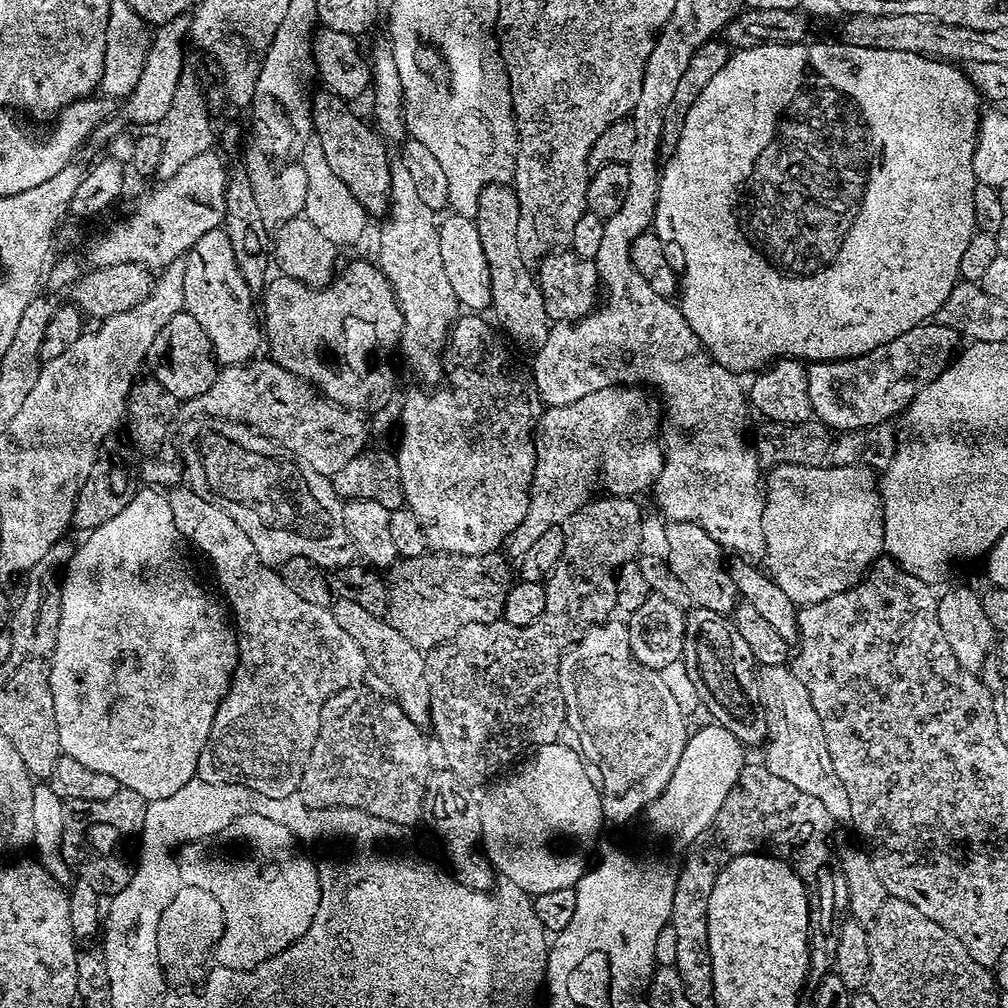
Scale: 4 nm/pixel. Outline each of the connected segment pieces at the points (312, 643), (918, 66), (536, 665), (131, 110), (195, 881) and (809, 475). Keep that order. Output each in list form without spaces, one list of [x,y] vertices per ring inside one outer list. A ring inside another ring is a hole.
[[[178,486],[169,491],[168,502],[171,508],[171,514],[174,515],[175,526],[179,530],[183,539],[188,539],[204,554],[207,554],[212,566],[216,572],[219,584],[224,588],[223,595],[226,599],[227,607],[233,616],[237,635],[240,642],[240,664],[236,668],[236,673],[232,675],[232,685],[228,688],[228,693],[224,695],[224,700],[220,704],[218,714],[214,718],[214,726],[210,730],[210,738],[198,758],[195,779],[202,782],[214,782],[215,784],[247,784],[256,792],[266,794],[266,798],[286,798],[287,796],[296,796],[300,790],[302,774],[306,770],[306,762],[310,762],[310,750],[314,750],[314,742],[318,738],[320,729],[320,719],[322,718],[322,706],[326,698],[330,698],[338,690],[351,688],[359,685],[363,676],[368,672],[368,663],[364,657],[364,652],[358,650],[358,642],[342,630],[342,626],[335,621],[333,612],[329,607],[317,606],[314,602],[303,601],[294,590],[290,589],[285,580],[280,576],[279,571],[265,563],[256,550],[254,544],[247,537],[246,532],[242,530],[234,518],[219,510],[212,503],[206,502],[201,495],[195,492],[193,487],[184,488]]]
[[[833,42],[833,44],[759,44],[753,48],[741,48],[733,51],[728,57],[726,66],[714,74],[702,94],[694,98],[694,106],[690,106],[690,114],[686,114],[686,122],[682,122],[681,138],[677,149],[670,159],[663,161],[660,174],[660,190],[658,192],[658,206],[654,231],[661,240],[674,243],[680,247],[684,255],[684,272],[682,268],[682,285],[678,290],[678,303],[680,313],[686,318],[686,322],[694,334],[704,345],[707,355],[717,364],[726,366],[731,372],[737,374],[755,373],[757,370],[769,365],[773,360],[781,358],[803,358],[808,362],[817,360],[845,360],[866,354],[870,350],[878,350],[886,342],[894,342],[898,334],[906,334],[914,326],[931,321],[936,312],[946,302],[950,290],[960,280],[960,263],[962,254],[966,250],[966,242],[970,242],[974,225],[972,222],[972,159],[976,149],[976,129],[982,115],[982,97],[976,91],[975,86],[969,82],[968,77],[957,65],[946,60],[934,60],[930,56],[919,56],[913,52],[902,50],[870,50],[866,46],[850,46]]]
[[[604,494],[604,497],[593,498],[584,504],[578,511],[566,521],[564,528],[564,549],[562,558],[558,566],[549,574],[544,589],[546,590],[546,610],[538,622],[534,622],[525,628],[514,628],[511,624],[505,624],[500,620],[495,620],[487,624],[486,622],[474,622],[470,626],[462,626],[454,638],[442,642],[437,648],[431,648],[425,655],[426,662],[426,682],[430,686],[430,710],[432,711],[431,731],[436,731],[436,736],[440,739],[440,748],[444,751],[444,760],[447,771],[458,774],[462,782],[469,786],[477,786],[483,782],[487,776],[495,774],[499,768],[504,768],[520,751],[524,744],[532,744],[533,749],[541,748],[543,744],[554,744],[561,739],[560,731],[566,728],[566,713],[564,711],[564,699],[560,689],[560,658],[565,651],[572,647],[581,636],[590,628],[595,628],[598,624],[603,624],[617,611],[616,607],[616,575],[619,574],[623,564],[633,563],[641,555],[640,552],[640,508],[636,505],[635,499],[615,494]]]
[[[184,13],[172,18],[166,23],[159,24],[153,31],[149,41],[147,56],[143,62],[142,74],[138,78],[136,88],[125,101],[125,118],[140,126],[161,125],[170,110],[171,99],[177,89],[177,84],[184,75],[184,40],[187,41],[192,30],[192,18]]]
[[[246,814],[230,822],[226,830],[207,836],[205,840],[191,840],[180,848],[176,865],[181,881],[198,886],[198,890],[206,890],[206,894],[213,896],[218,906],[222,906],[224,933],[214,949],[214,960],[219,967],[239,972],[254,970],[262,962],[286,950],[294,941],[302,938],[306,930],[310,930],[318,914],[322,880],[316,877],[314,869],[304,868],[292,844],[293,834],[279,818]]]
[[[777,464],[766,476],[766,491],[764,493],[764,513],[762,514],[762,530],[766,538],[766,560],[772,563],[770,575],[782,591],[798,606],[822,602],[834,594],[847,588],[853,588],[858,581],[864,579],[872,565],[881,559],[884,552],[884,510],[880,498],[878,480],[874,477],[873,469],[863,466],[851,468],[845,464],[835,466],[798,466],[797,464]]]

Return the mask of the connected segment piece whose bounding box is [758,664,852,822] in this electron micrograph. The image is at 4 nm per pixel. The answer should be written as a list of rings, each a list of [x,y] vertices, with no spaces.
[[[768,665],[758,670],[759,698],[763,706],[764,720],[767,722],[768,739],[765,743],[765,768],[778,778],[793,783],[798,790],[811,794],[830,811],[833,821],[844,822],[851,819],[850,798],[834,770],[826,734],[821,719],[810,699],[804,682],[792,672],[789,665]]]

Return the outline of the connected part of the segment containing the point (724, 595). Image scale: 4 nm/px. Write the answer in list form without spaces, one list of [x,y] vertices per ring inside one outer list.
[[[677,520],[669,523],[668,527],[668,554],[666,561],[672,568],[673,574],[684,588],[683,595],[692,599],[695,607],[732,614],[738,605],[738,593],[734,582],[730,579],[730,568],[724,564],[725,549],[710,536],[702,526],[694,522]]]

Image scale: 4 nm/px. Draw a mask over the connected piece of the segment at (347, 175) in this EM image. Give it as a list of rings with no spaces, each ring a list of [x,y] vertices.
[[[324,90],[312,102],[312,127],[315,139],[320,140],[327,165],[344,182],[354,198],[361,203],[369,217],[383,217],[392,200],[390,178],[393,161],[388,160],[388,148],[379,131],[367,128],[352,112],[344,112],[345,101]]]

